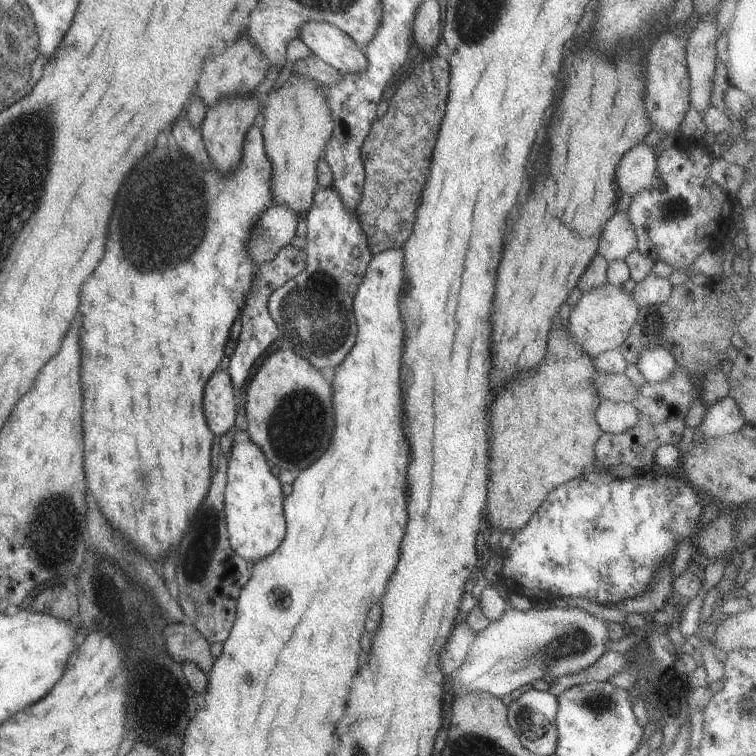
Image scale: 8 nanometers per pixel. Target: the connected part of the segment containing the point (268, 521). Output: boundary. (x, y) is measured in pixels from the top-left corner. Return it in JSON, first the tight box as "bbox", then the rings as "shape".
{"bbox":[223,442,285,562],"shape":[[[236,442],[228,454],[226,484],[223,494],[224,518],[231,550],[237,557],[249,562],[261,560],[279,546],[285,532],[285,518],[283,518],[283,498],[281,486],[277,478],[270,472],[270,467],[263,456],[263,452],[253,442]]]}

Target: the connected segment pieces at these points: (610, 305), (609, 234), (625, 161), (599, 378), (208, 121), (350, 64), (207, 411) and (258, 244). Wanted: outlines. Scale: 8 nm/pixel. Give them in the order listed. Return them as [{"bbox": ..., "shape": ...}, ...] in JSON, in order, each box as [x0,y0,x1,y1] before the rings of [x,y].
[{"bbox":[568,282,638,357],"shape":[[[606,282],[600,287],[589,289],[576,300],[568,315],[568,333],[590,357],[619,348],[635,322],[638,307],[631,293],[626,292],[621,286]]]},{"bbox":[596,210,636,261],"shape":[[[627,210],[615,211],[607,219],[596,252],[608,261],[624,259],[636,248],[636,236]]]},{"bbox":[615,142,657,195],"shape":[[[644,142],[630,148],[615,168],[615,182],[620,193],[632,195],[656,182],[654,175],[657,163],[652,145]]]},{"bbox":[592,372,636,403],"shape":[[[596,372],[592,378],[592,385],[595,387],[596,395],[601,400],[610,400],[616,403],[630,403],[636,395],[635,388],[623,373],[602,373]]]},{"bbox":[200,93,261,178],"shape":[[[251,93],[247,96],[221,98],[213,106],[206,108],[204,120],[200,126],[201,142],[204,142],[203,148],[205,148],[205,152],[210,158],[210,163],[221,174],[221,178],[227,176],[227,174],[233,174],[233,170],[241,162],[243,136],[245,136],[247,128],[253,125],[253,120],[255,120],[255,116],[260,110],[261,106],[258,99],[251,96]]]},{"bbox":[300,23,367,73],"shape":[[[304,23],[300,40],[312,55],[339,73],[363,72],[367,60],[363,49],[339,28],[326,23]]]},{"bbox":[203,370,235,436],"shape":[[[217,370],[203,388],[203,414],[207,426],[217,436],[228,434],[234,427],[235,402],[227,370]]]},{"bbox":[245,204,297,269],"shape":[[[283,204],[271,205],[259,212],[259,218],[249,228],[249,236],[245,240],[247,256],[256,269],[261,268],[265,262],[271,262],[283,246],[297,243],[297,219]]]}]

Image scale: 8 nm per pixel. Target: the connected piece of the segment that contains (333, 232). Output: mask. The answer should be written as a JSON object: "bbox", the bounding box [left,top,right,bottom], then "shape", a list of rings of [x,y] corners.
{"bbox":[268,187,372,370],"shape":[[[331,187],[317,188],[311,206],[303,217],[307,225],[307,235],[300,242],[300,247],[305,252],[305,266],[294,278],[273,290],[273,295],[268,299],[268,312],[275,322],[277,339],[283,341],[284,347],[287,346],[295,355],[305,358],[317,370],[334,368],[353,347],[356,336],[353,298],[372,255],[355,214],[343,208],[339,194],[331,190]]]}

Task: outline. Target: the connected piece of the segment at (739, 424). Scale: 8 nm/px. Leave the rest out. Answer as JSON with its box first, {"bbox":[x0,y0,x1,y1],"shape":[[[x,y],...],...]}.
{"bbox":[697,395,747,437],"shape":[[[725,395],[706,410],[697,428],[703,432],[705,437],[718,437],[745,429],[747,425],[739,404],[732,399],[732,396]]]}

